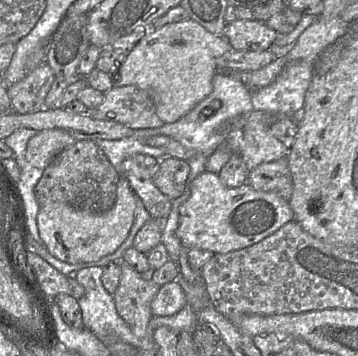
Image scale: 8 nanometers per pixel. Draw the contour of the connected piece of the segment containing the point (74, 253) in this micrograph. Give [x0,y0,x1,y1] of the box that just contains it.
[37,176,136,264]

